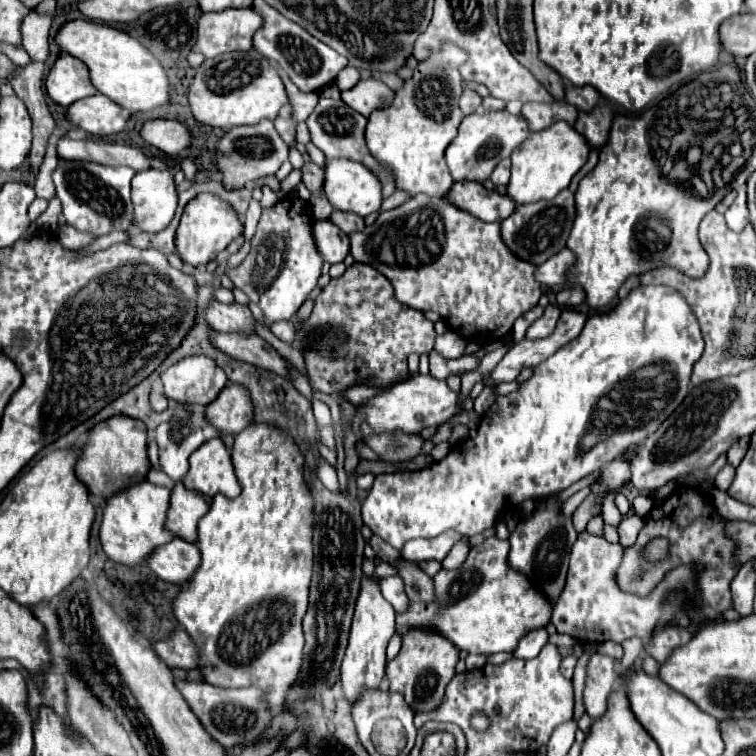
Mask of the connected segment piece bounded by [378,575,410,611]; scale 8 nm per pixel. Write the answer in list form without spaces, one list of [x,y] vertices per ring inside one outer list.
[[[390,575],[390,577],[380,579],[378,583],[380,583],[380,591],[382,591],[384,599],[396,611],[406,611],[406,603],[410,603],[410,601],[408,601],[406,593],[402,591],[402,579],[398,579],[398,575]]]

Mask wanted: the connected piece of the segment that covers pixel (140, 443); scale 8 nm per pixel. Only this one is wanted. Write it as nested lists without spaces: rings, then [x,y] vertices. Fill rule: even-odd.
[[[114,415],[94,427],[90,437],[82,445],[76,463],[76,477],[90,489],[90,493],[106,497],[114,495],[118,487],[132,487],[134,483],[138,483],[138,479],[144,479],[148,467],[150,461],[146,455],[146,425],[126,415]]]

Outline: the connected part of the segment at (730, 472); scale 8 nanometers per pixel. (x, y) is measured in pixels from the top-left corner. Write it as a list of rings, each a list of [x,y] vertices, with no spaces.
[[[726,463],[726,465],[724,465],[724,469],[716,475],[714,485],[716,485],[716,489],[718,489],[718,491],[728,491],[728,487],[732,485],[732,479],[734,479],[734,469]]]

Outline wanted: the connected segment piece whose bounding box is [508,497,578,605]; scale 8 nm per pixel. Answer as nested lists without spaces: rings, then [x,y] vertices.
[[[550,497],[546,501],[546,507],[534,513],[532,517],[524,519],[516,531],[510,535],[510,567],[522,575],[526,575],[534,587],[550,601],[550,605],[556,605],[564,585],[566,585],[566,571],[568,571],[568,555],[570,547],[576,539],[576,531],[572,527],[572,519],[558,515],[556,499]]]

